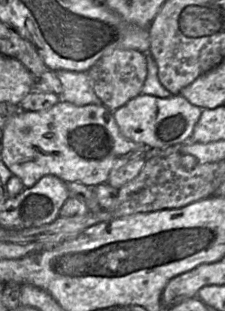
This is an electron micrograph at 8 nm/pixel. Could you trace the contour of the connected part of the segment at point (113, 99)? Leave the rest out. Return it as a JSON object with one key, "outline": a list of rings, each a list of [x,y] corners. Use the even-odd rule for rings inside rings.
{"outline":[[[114,49],[100,57],[87,71],[91,87],[102,105],[110,111],[141,93],[147,77],[147,53],[134,49]]]}

